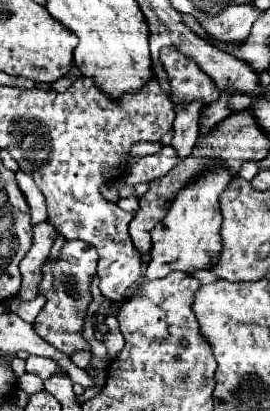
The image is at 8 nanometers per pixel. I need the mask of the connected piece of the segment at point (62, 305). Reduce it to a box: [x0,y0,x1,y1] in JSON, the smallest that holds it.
[36,241,98,355]

